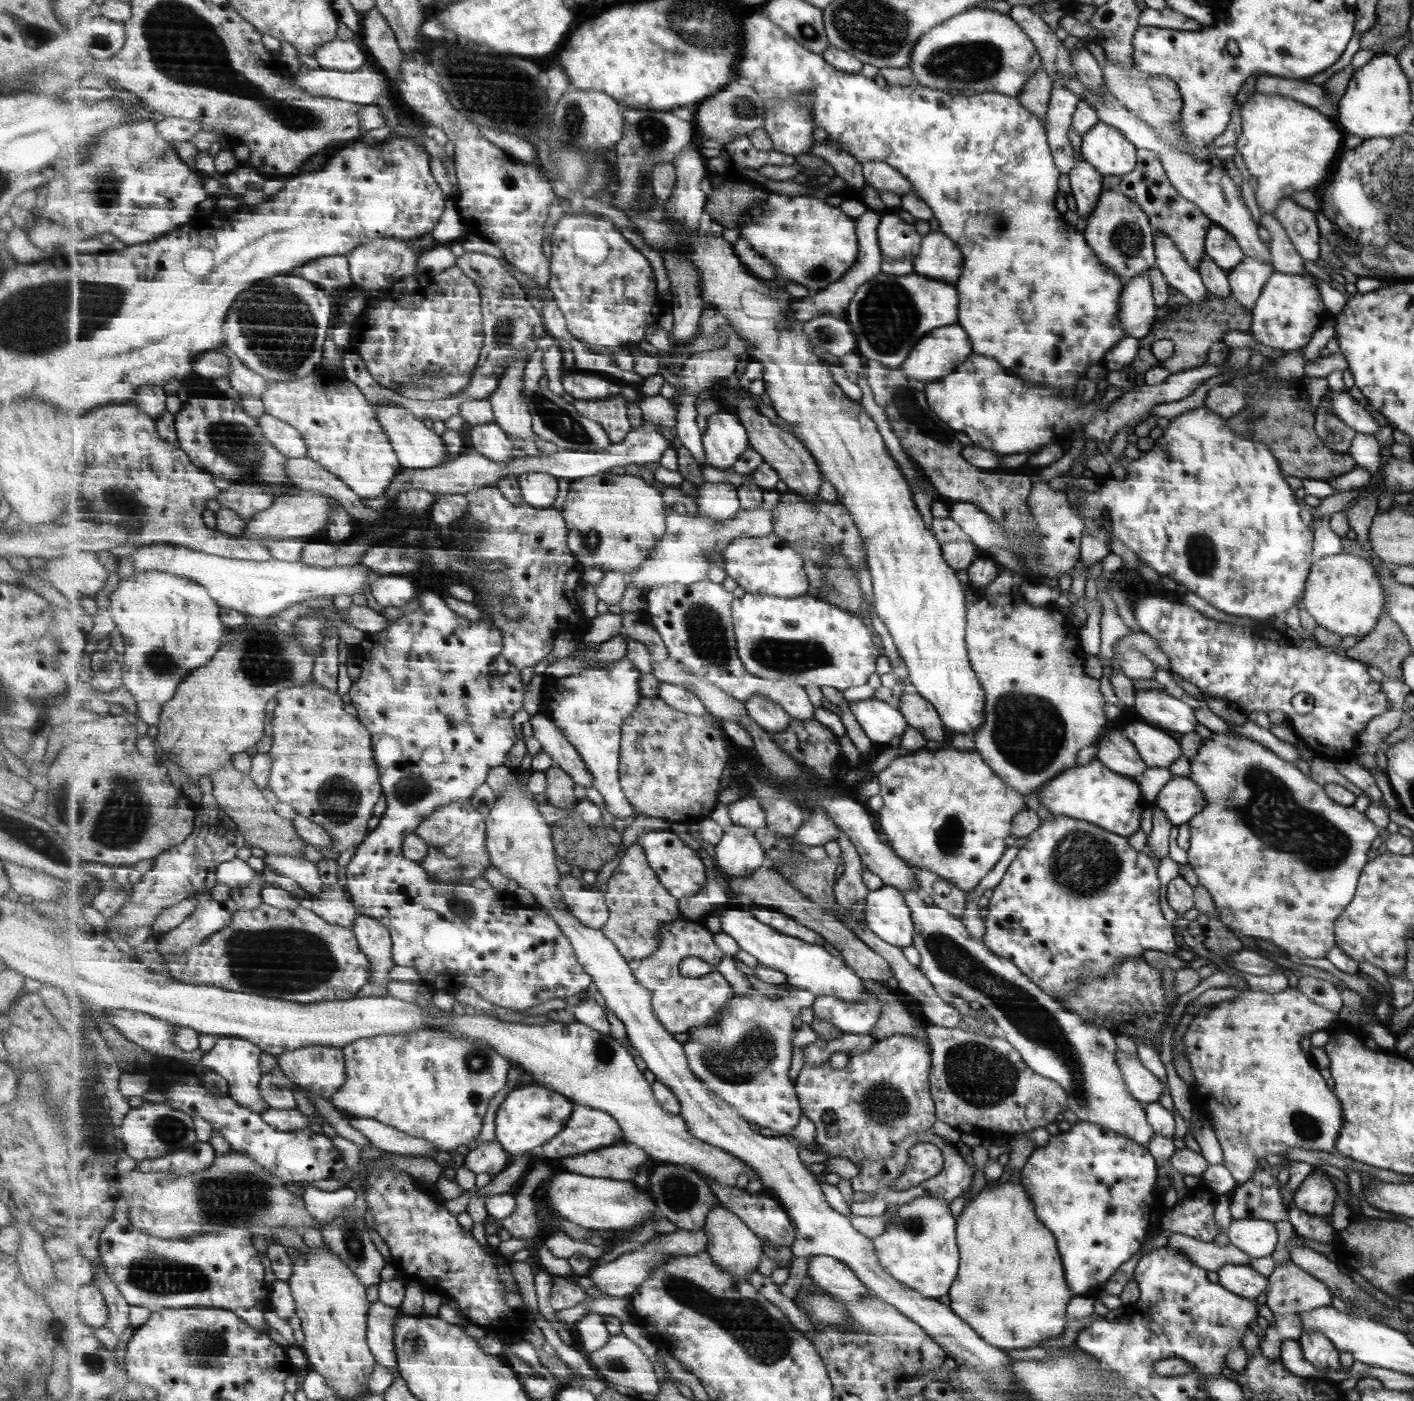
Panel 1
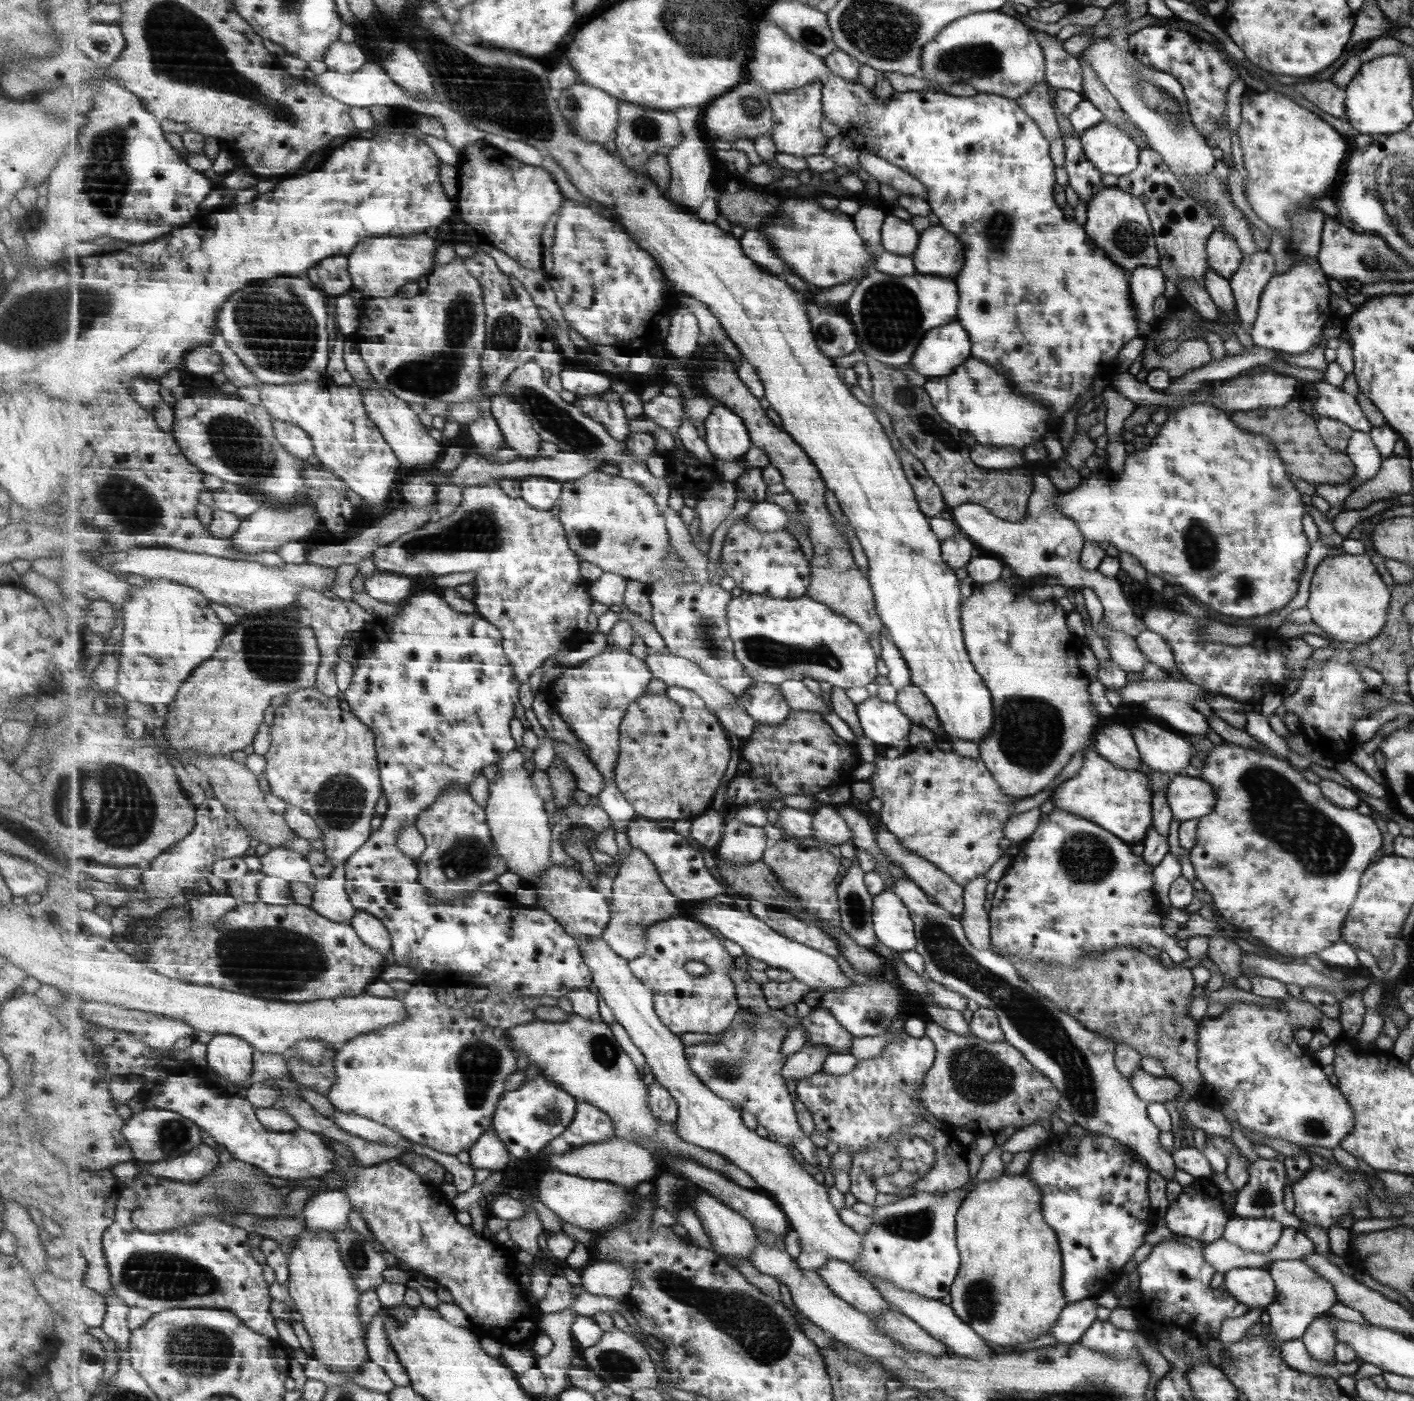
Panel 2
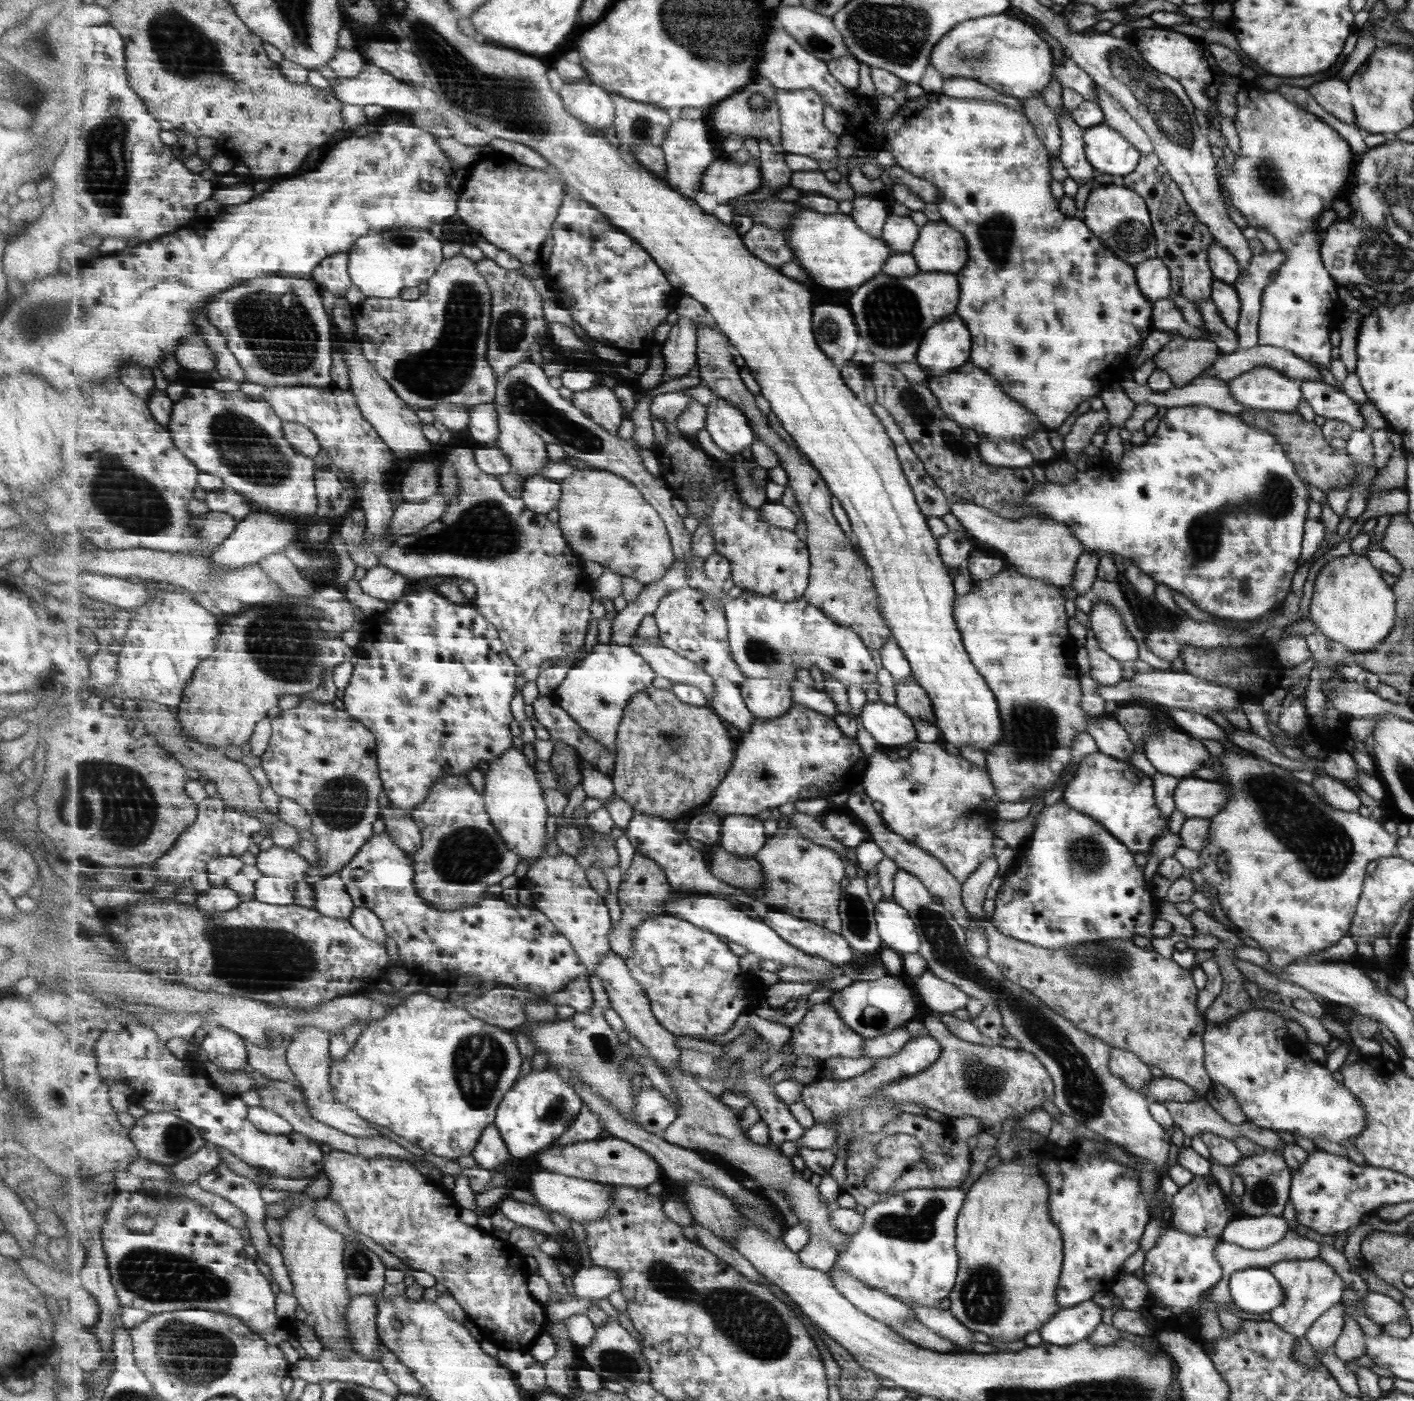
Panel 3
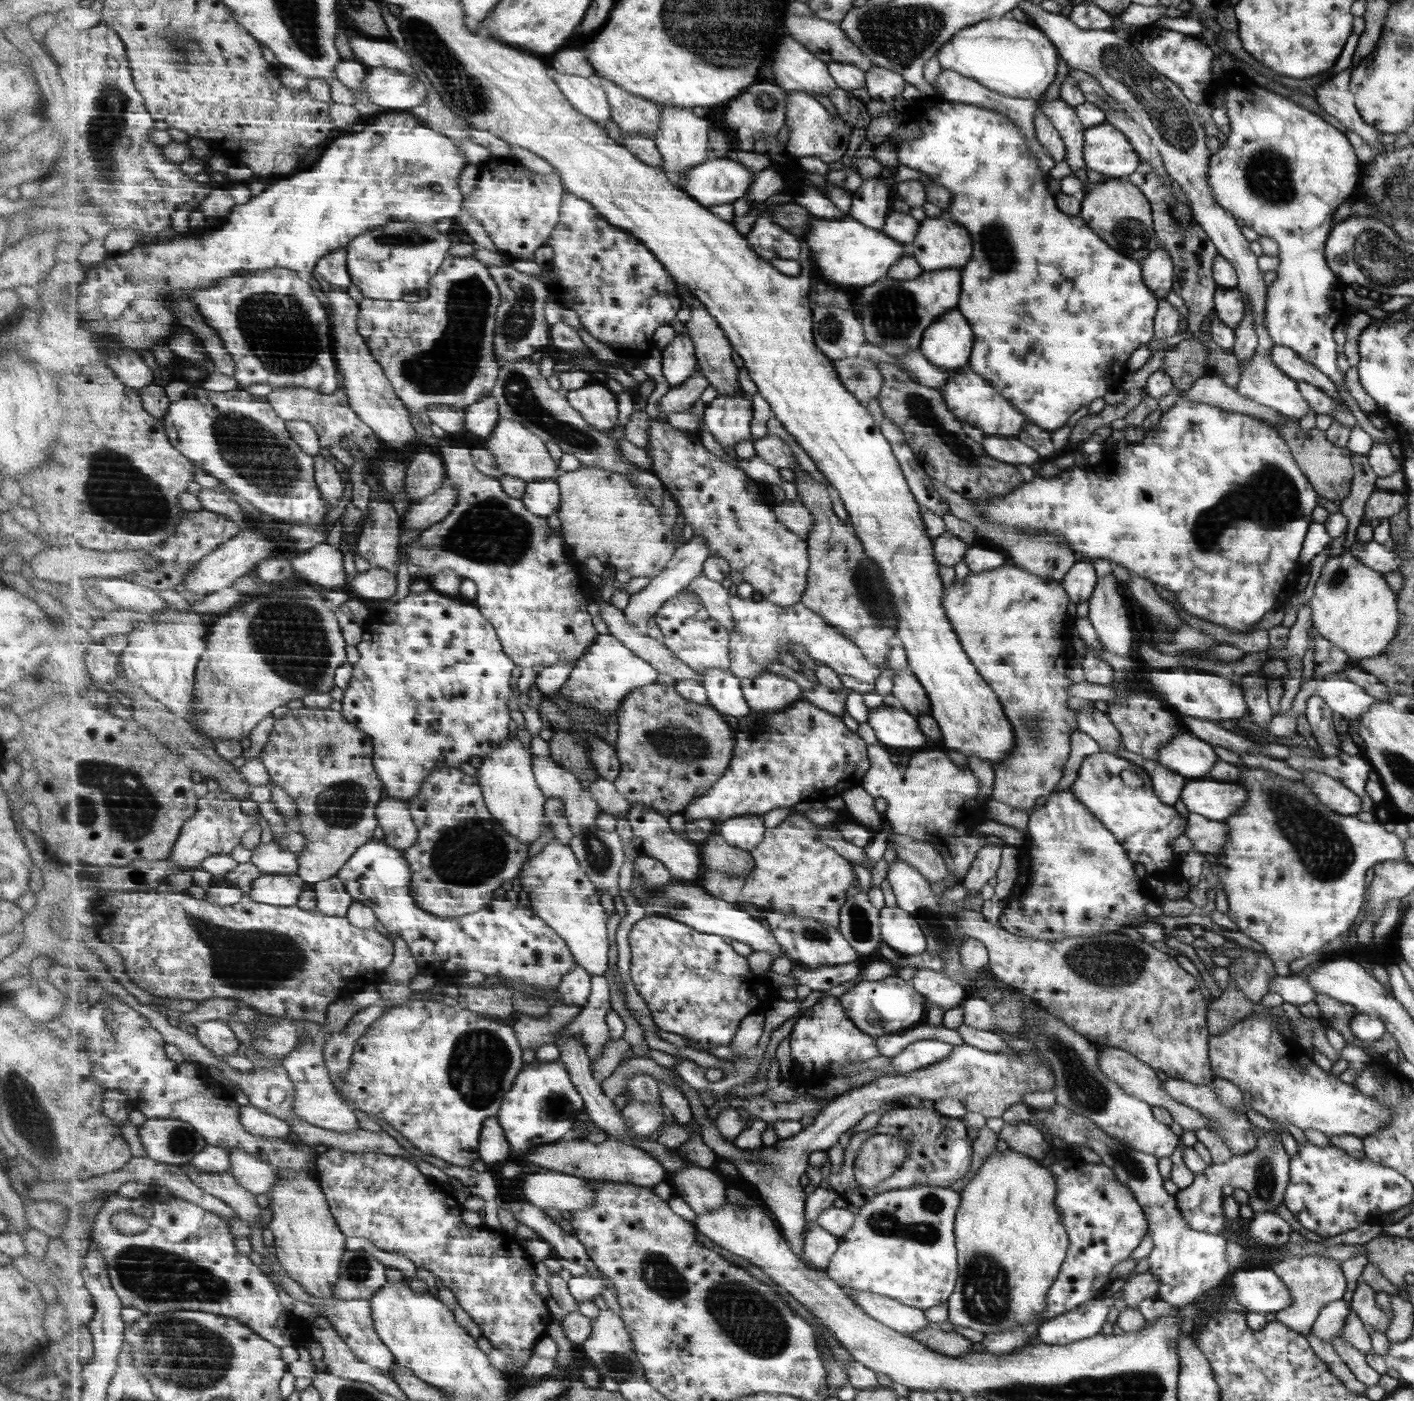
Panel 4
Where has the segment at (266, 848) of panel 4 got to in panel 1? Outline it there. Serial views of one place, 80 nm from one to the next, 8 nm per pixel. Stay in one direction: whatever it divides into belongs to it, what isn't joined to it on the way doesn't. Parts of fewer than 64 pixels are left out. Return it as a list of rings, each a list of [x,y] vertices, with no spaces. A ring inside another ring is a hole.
[[[271,854],[264,858],[267,868],[271,868],[275,878],[285,877],[295,880],[305,888],[311,897],[319,896],[324,890],[325,882],[319,874],[319,864],[313,864],[298,855]]]

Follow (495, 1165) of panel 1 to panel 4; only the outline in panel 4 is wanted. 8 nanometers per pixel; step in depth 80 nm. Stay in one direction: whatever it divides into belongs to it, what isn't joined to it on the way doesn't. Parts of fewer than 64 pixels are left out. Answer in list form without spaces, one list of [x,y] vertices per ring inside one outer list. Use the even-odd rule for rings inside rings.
[[[497,1117],[489,1118],[483,1126],[479,1154],[482,1162],[490,1169],[493,1164],[514,1159],[513,1148]]]

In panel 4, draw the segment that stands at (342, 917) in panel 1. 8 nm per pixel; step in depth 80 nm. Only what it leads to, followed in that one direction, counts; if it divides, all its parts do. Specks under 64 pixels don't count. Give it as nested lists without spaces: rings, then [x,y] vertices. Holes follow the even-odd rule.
[[[329,878],[311,887],[317,895],[318,911],[326,916],[347,918],[354,899],[339,878]]]

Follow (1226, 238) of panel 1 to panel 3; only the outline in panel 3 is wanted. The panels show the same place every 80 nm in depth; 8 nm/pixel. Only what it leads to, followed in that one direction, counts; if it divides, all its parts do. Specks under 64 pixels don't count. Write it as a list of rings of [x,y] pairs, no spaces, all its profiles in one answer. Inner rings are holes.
[[[1212,240],[1206,253],[1213,278],[1232,286],[1241,271],[1236,258],[1219,241]]]

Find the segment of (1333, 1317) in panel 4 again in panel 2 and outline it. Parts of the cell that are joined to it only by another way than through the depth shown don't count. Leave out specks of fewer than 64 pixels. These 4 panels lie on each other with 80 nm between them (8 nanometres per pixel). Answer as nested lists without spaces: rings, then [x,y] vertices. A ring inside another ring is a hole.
[[[1313,1319],[1299,1339],[1305,1345],[1311,1359],[1323,1364],[1336,1362],[1333,1348],[1337,1340],[1333,1337],[1333,1325],[1329,1323],[1329,1320]]]

